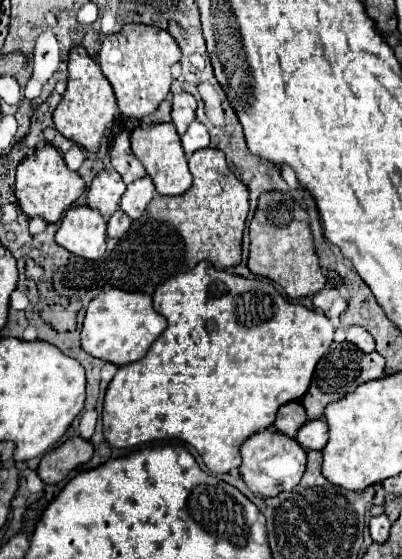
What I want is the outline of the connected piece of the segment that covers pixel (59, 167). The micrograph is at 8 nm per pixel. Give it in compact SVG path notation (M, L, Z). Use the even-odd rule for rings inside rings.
M46 144L44 148L36 150L32 156L24 158L16 168L16 198L20 210L28 218L40 216L48 224L58 222L62 214L80 198L84 188L86 184L80 178L80 174L68 170L62 154L52 144Z

